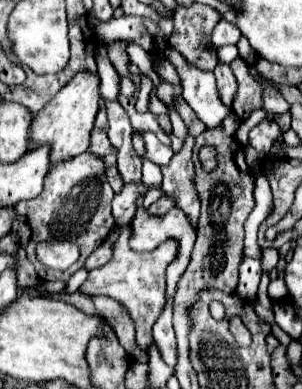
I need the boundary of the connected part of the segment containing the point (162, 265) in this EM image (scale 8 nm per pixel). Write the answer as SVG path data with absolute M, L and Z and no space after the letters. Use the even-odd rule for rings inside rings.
M122 227L118 241L114 243L114 257L100 269L92 269L88 273L88 279L82 283L80 291L88 295L108 295L116 301L120 301L132 315L136 323L136 341L142 351L150 351L154 339L152 339L152 325L160 317L164 305L166 305L166 267L176 259L178 255L178 241L168 239L162 245L158 245L150 253L136 253L128 247L128 235L130 227Z

